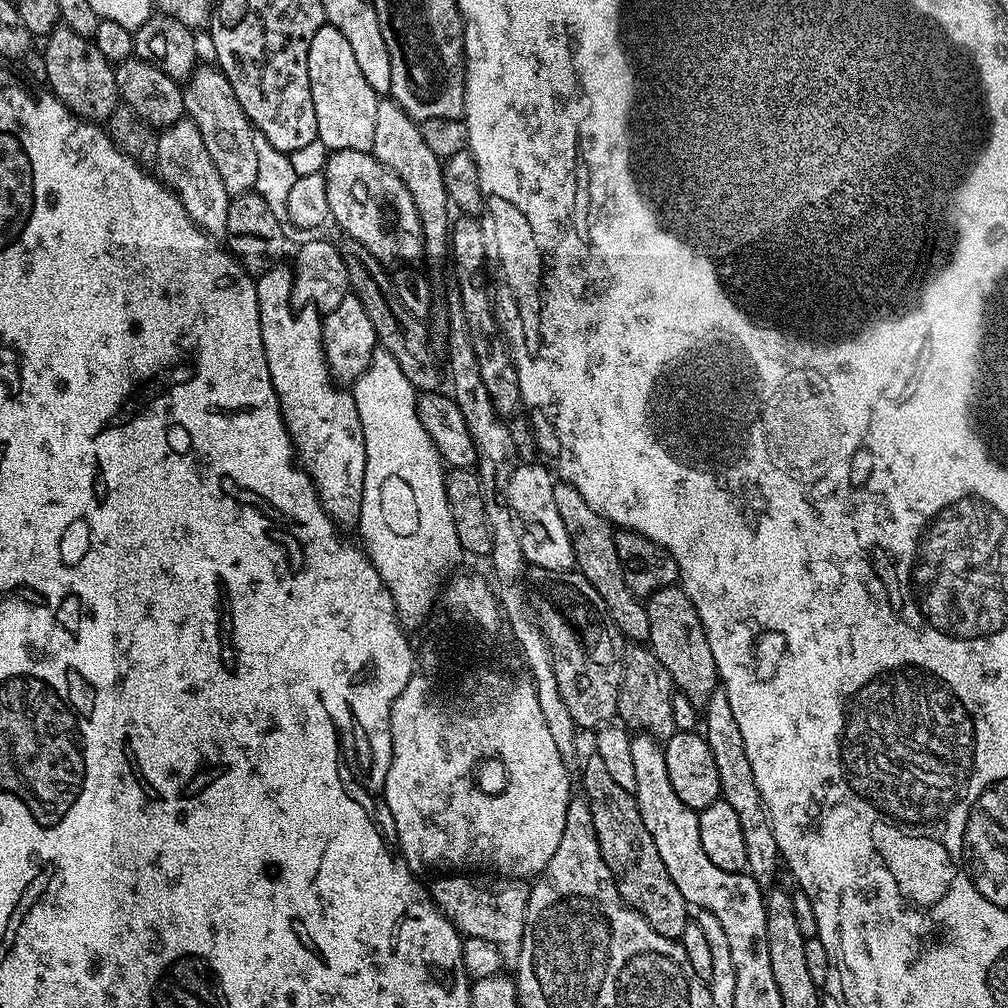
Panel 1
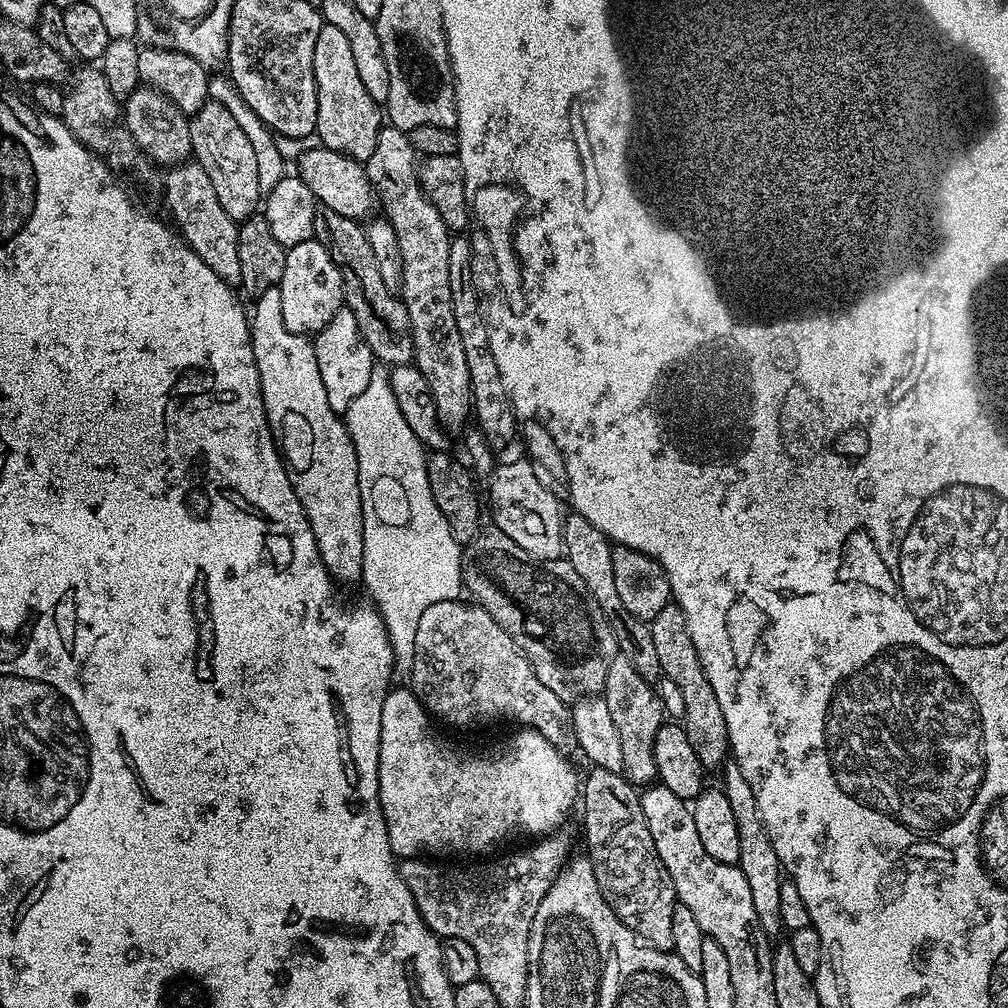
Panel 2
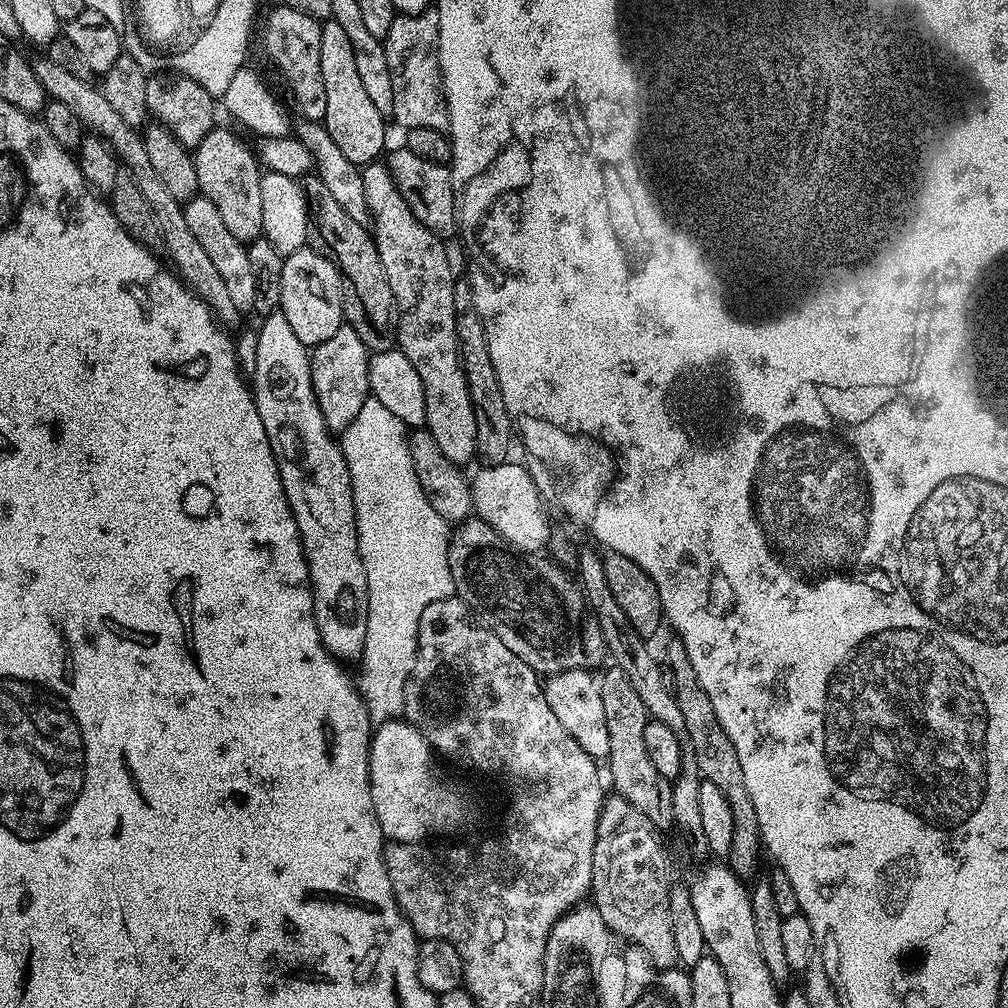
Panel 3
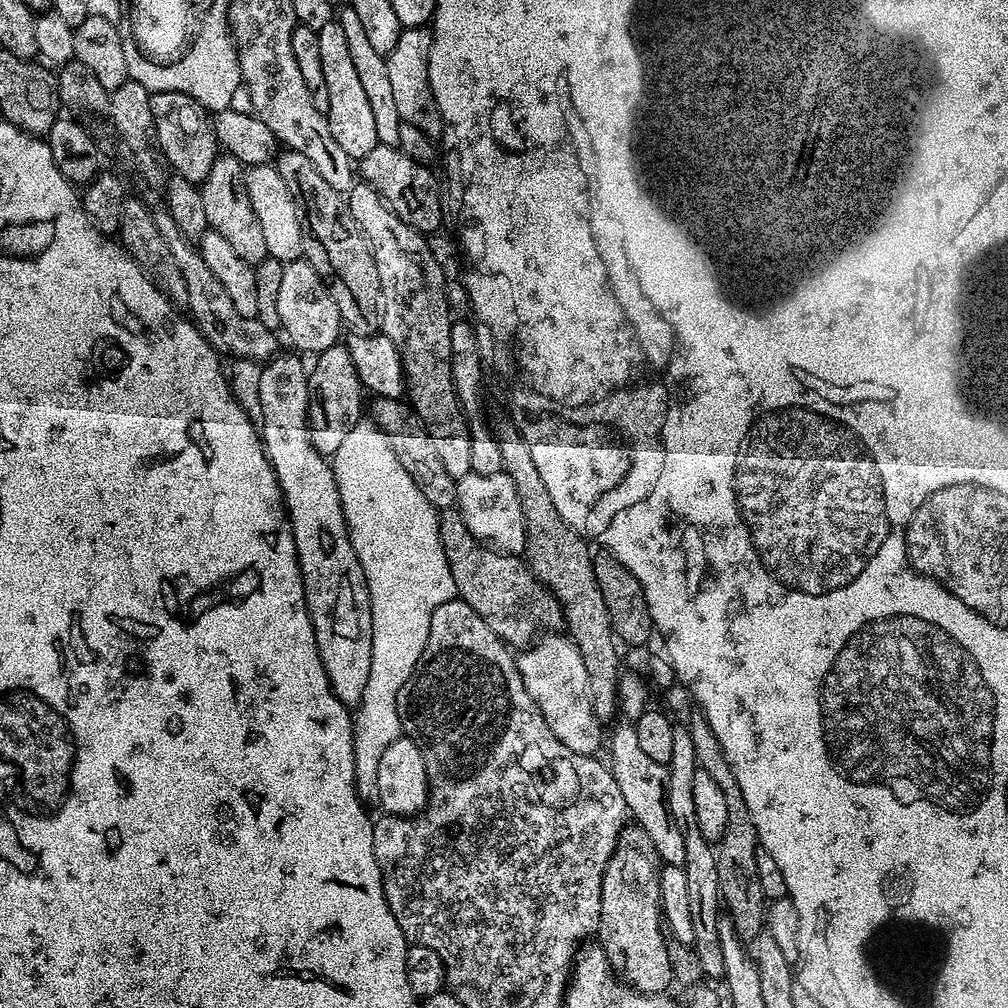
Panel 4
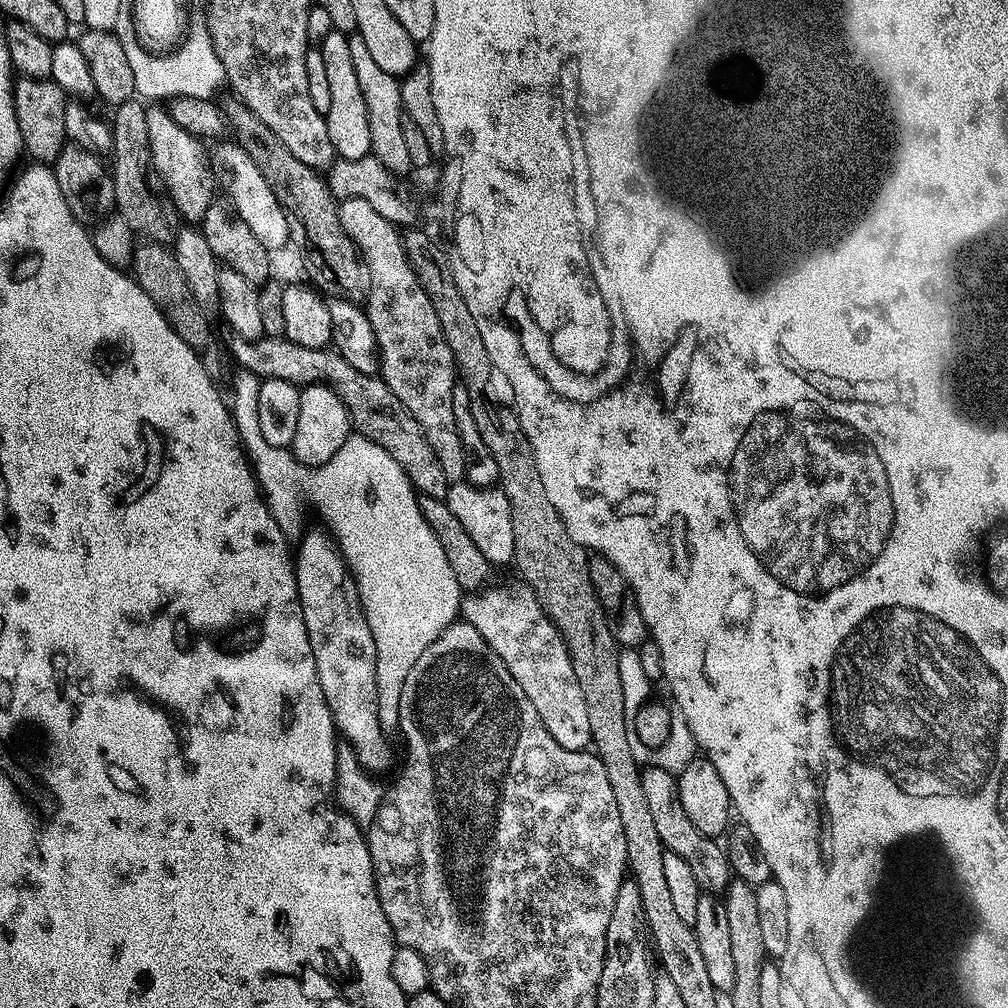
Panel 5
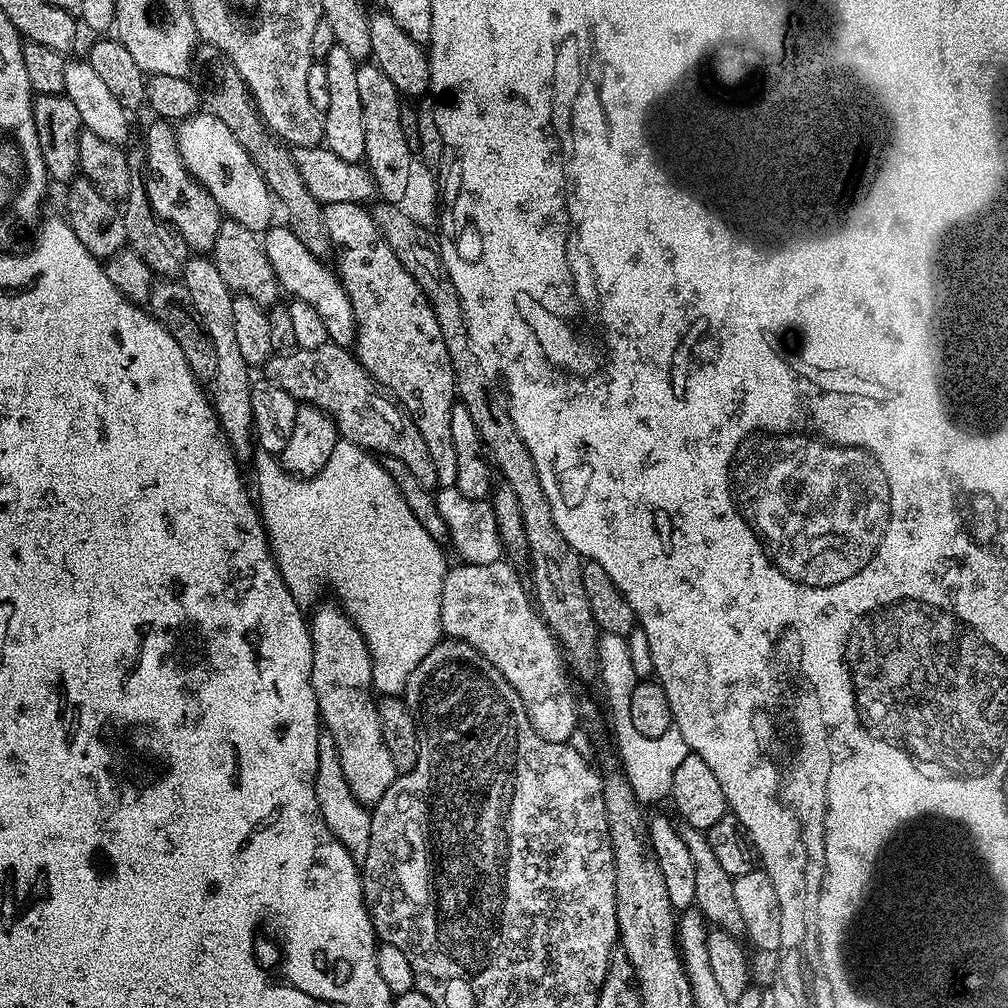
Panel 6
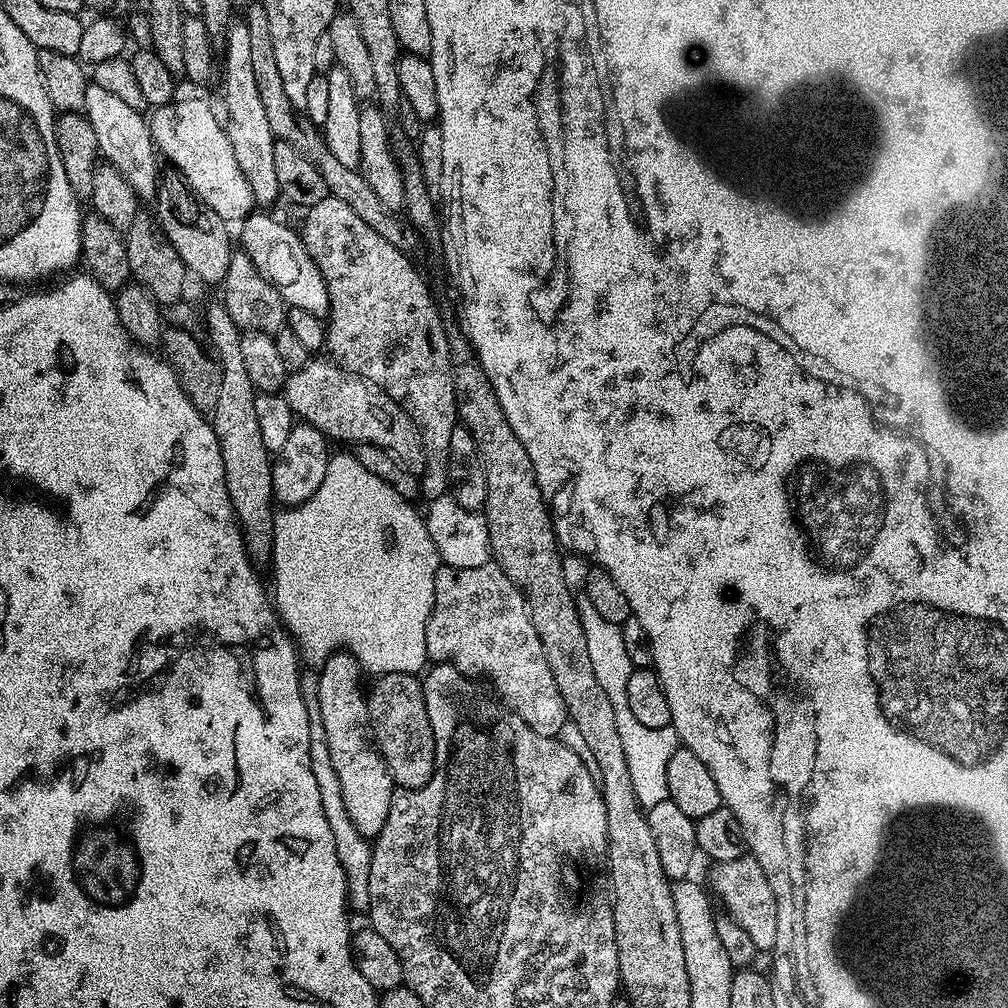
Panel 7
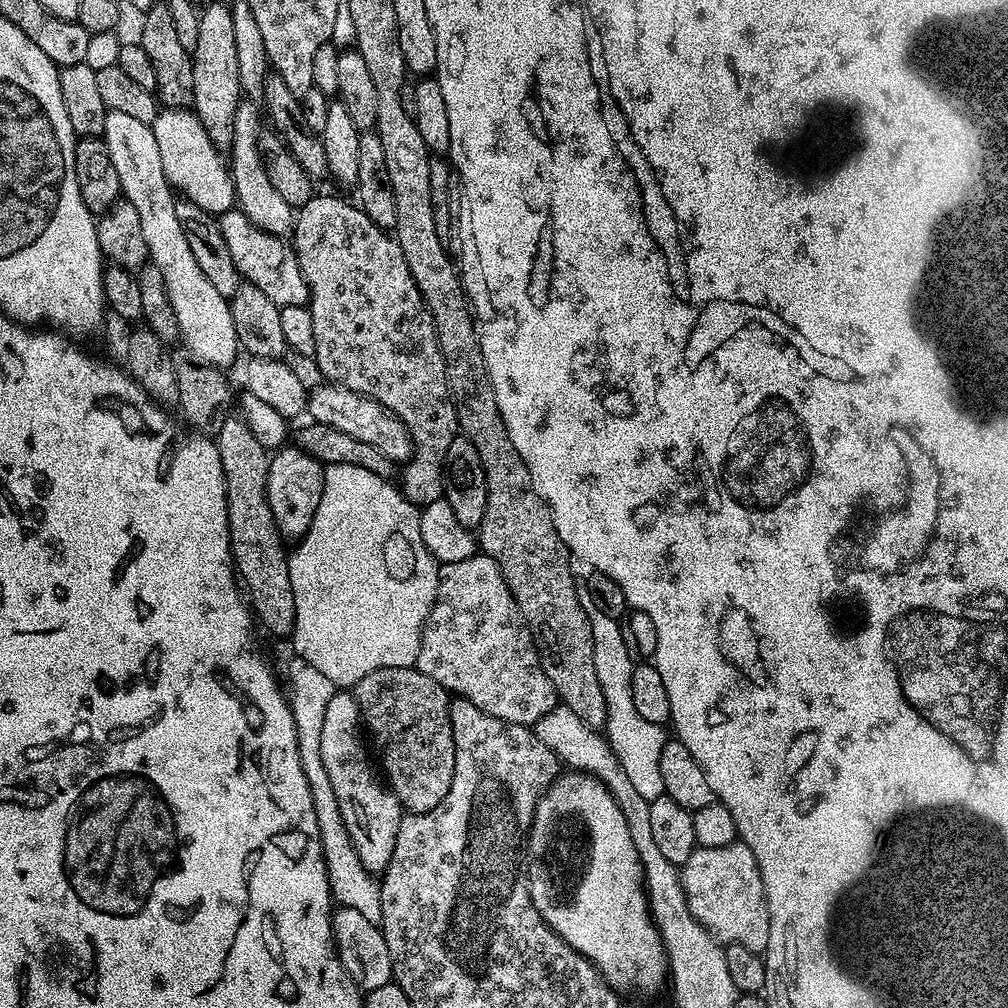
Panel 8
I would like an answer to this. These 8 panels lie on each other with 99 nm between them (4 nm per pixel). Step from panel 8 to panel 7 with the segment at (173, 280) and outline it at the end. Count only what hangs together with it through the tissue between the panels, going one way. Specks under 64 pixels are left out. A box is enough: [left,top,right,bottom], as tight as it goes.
[84,83,161,201]

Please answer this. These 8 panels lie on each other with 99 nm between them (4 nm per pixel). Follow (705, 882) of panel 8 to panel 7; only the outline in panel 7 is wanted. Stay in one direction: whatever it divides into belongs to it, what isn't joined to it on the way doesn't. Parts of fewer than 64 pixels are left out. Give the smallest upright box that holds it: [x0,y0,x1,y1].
[707,854,778,950]

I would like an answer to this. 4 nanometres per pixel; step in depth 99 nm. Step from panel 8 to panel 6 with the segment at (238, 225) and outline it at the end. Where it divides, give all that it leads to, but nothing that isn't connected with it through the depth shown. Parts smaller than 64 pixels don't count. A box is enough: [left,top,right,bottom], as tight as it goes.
[262,227,356,349]

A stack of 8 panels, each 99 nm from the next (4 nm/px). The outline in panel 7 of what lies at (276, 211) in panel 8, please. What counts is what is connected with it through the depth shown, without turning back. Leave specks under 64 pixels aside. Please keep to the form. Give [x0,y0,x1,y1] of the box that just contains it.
[222,19,281,206]

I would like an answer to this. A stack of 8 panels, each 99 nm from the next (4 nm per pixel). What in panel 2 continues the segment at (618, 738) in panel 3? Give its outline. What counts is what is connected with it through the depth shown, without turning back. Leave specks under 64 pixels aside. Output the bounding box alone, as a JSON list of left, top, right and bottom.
[602,655,666,786]

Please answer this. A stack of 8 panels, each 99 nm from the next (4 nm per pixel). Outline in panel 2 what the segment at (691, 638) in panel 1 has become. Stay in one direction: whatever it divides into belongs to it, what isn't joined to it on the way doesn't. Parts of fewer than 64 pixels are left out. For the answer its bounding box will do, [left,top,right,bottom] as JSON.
[650,602,730,770]

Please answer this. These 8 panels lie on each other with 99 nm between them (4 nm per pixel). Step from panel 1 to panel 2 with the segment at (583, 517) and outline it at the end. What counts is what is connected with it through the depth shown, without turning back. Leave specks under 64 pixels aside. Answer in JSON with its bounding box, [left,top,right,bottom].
[562,514,661,682]

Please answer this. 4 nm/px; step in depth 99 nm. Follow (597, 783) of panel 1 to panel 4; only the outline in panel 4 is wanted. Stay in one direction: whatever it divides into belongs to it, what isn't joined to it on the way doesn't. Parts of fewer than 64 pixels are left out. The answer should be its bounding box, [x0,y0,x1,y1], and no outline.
[598,826,674,993]

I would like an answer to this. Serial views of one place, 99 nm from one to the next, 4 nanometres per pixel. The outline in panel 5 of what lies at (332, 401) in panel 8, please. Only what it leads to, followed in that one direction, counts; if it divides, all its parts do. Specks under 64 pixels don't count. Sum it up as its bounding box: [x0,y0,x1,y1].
[232,335,449,500]

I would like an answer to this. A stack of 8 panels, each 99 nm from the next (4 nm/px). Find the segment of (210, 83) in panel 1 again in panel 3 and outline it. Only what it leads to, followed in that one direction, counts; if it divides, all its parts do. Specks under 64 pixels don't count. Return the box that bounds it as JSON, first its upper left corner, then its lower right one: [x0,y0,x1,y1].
[194,126,264,242]

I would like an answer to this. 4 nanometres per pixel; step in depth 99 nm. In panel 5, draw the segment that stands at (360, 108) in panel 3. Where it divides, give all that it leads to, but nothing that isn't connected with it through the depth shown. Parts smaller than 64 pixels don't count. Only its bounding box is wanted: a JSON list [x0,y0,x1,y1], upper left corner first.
[318,31,370,160]

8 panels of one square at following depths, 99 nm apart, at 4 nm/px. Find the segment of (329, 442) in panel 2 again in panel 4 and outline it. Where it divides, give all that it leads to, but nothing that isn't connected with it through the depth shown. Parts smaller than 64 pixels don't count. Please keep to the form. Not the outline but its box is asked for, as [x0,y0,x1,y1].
[258,354,372,706]

